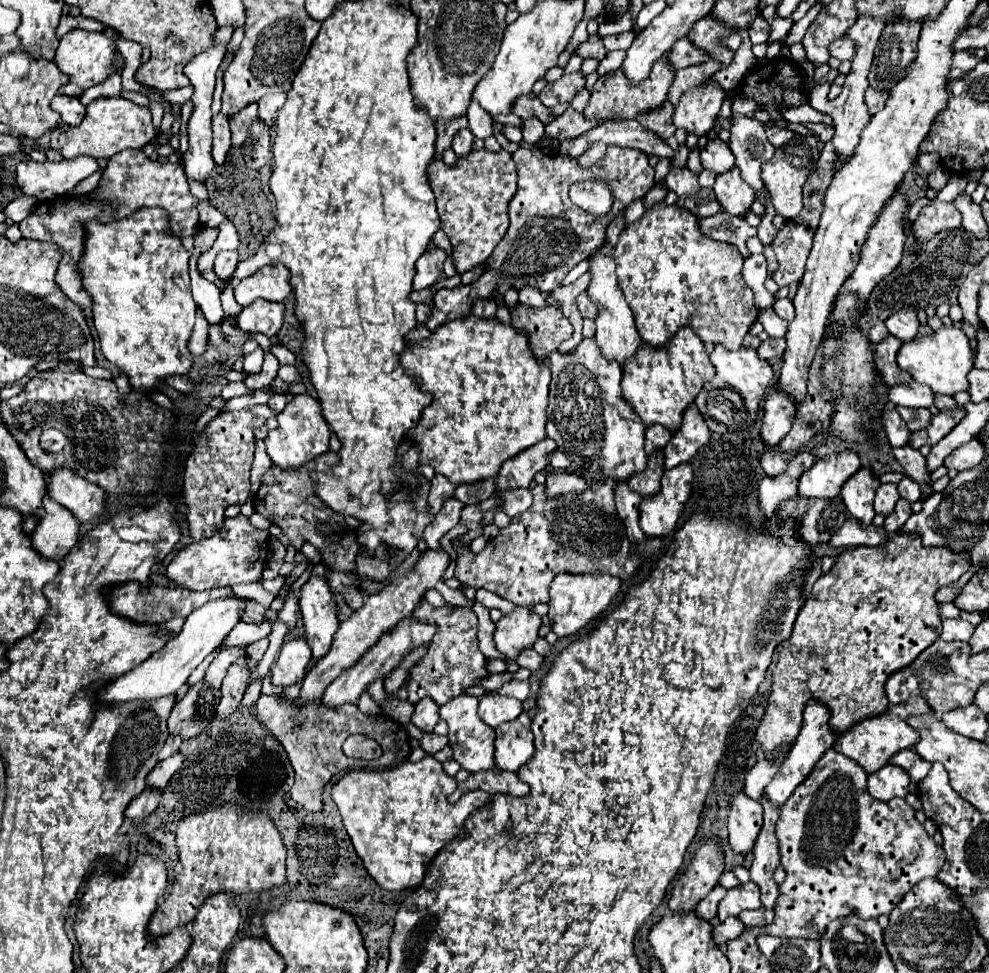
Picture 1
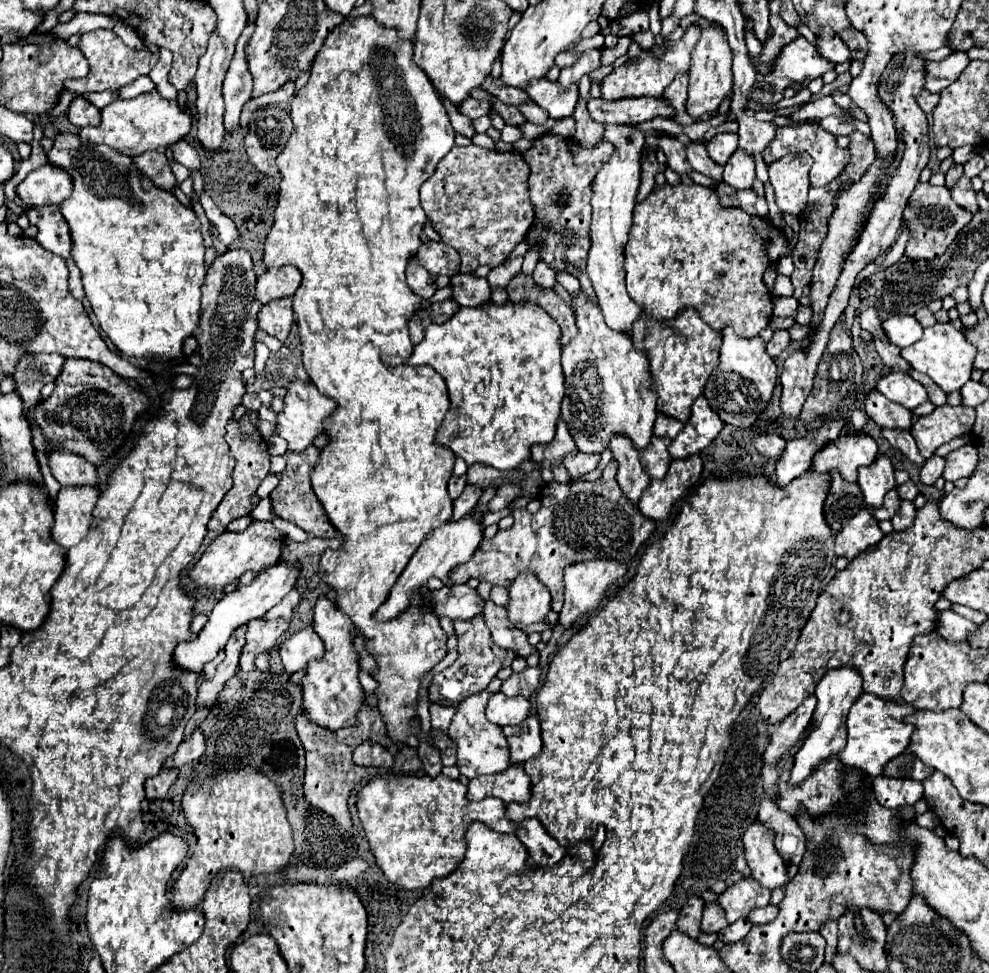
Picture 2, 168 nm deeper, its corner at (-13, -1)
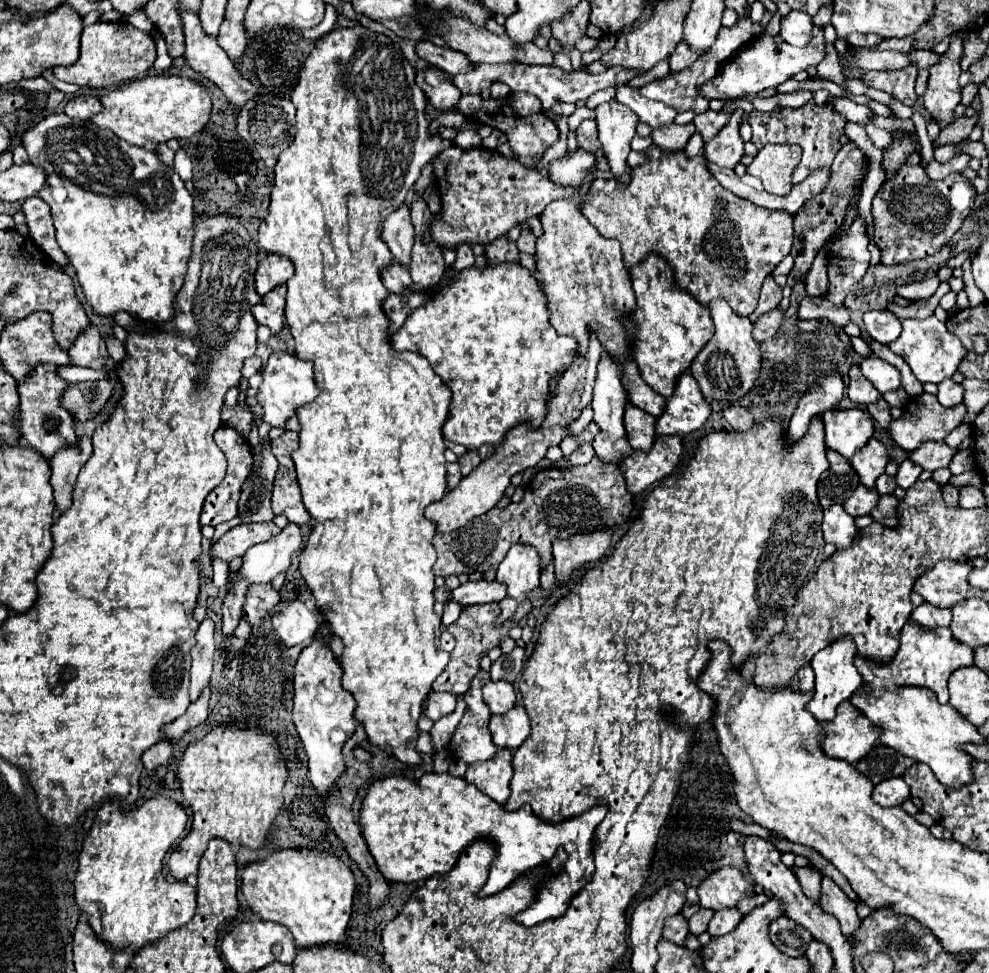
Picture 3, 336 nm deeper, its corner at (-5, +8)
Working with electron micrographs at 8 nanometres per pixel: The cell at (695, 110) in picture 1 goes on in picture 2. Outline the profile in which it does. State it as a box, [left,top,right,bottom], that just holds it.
[686,24,732,118]

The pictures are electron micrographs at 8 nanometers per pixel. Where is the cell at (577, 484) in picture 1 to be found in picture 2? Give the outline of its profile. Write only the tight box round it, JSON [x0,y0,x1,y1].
[564,452,600,480]

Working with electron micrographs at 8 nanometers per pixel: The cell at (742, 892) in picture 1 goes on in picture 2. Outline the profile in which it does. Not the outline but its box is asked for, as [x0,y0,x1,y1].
[718,878,770,922]

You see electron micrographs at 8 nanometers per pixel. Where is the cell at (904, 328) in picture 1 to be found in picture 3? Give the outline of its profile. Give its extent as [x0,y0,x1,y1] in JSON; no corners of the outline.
[864,309,902,343]

